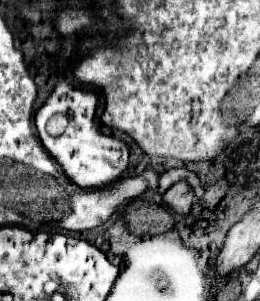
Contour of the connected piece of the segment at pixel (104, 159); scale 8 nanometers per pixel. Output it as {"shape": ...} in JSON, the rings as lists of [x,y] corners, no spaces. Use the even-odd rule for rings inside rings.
{"shape":[[[62,80],[62,84],[56,84],[56,88],[52,90],[52,94],[48,96],[48,100],[42,104],[42,108],[36,112],[36,128],[38,128],[38,136],[42,130],[42,144],[46,146],[46,150],[60,162],[64,174],[78,184],[80,188],[100,188],[106,186],[110,182],[114,182],[116,178],[120,178],[120,174],[124,172],[124,168],[128,166],[128,146],[112,136],[106,136],[98,130],[96,126],[96,109],[98,106],[98,95],[94,92],[86,92],[80,88],[70,86],[68,82]],[[54,114],[66,114],[68,116],[68,128],[64,130],[62,136],[50,136],[46,132],[46,122],[54,116]]]}

